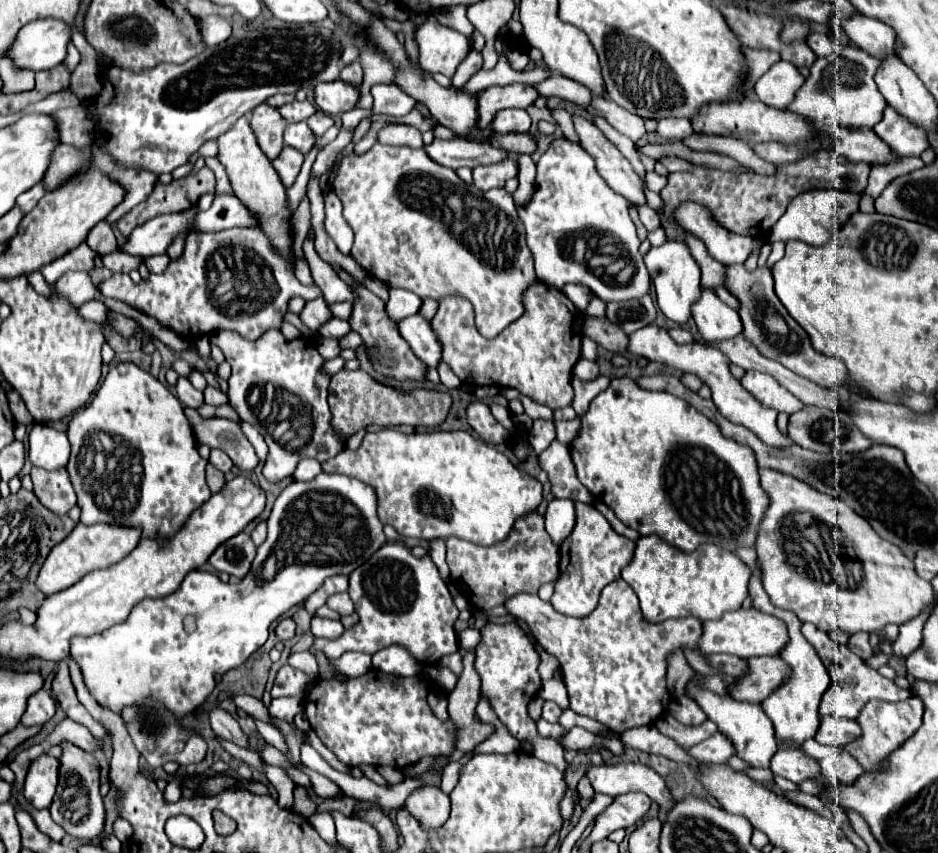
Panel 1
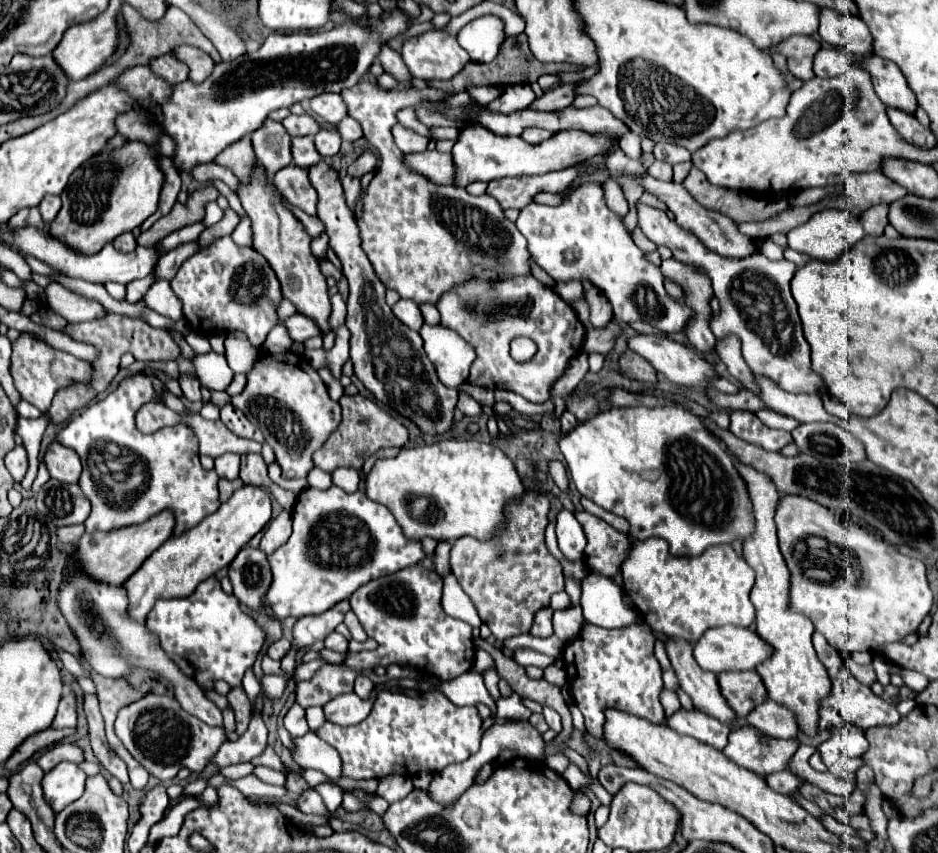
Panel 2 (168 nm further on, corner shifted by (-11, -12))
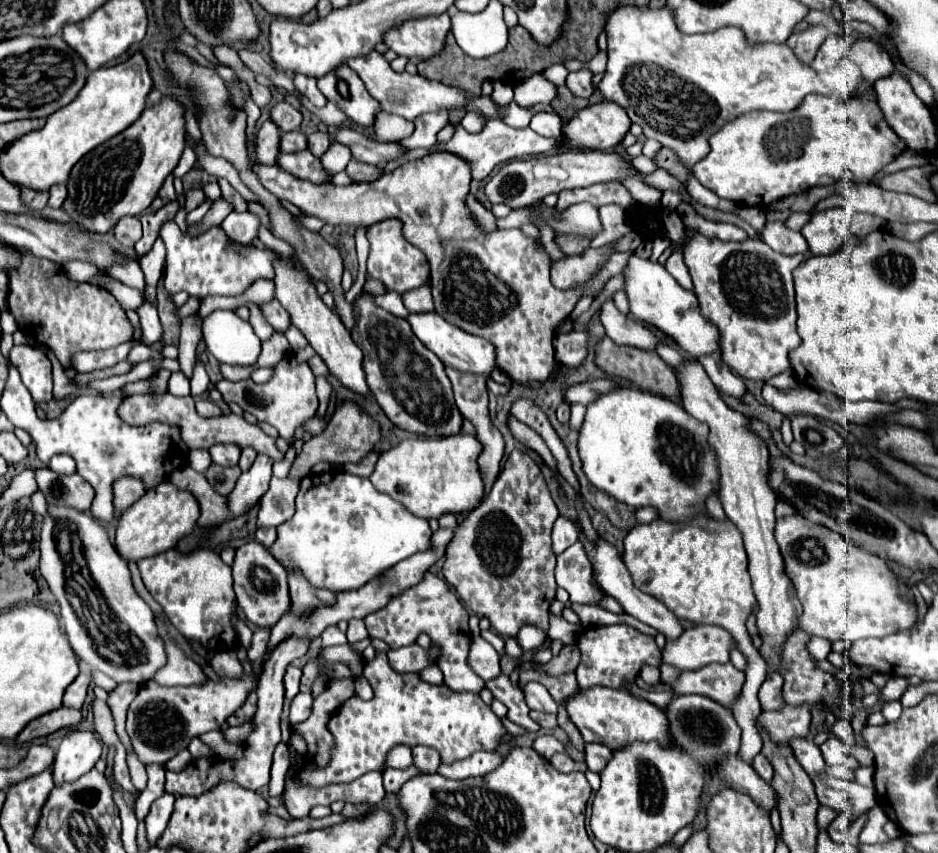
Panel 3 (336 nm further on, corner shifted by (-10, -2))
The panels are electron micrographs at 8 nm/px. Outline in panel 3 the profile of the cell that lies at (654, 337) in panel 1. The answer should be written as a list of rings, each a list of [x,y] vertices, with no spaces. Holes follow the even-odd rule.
[[[605,301],[599,309],[599,319],[607,331],[607,335],[619,343],[629,345],[637,349],[649,349],[653,351],[657,345],[657,337],[639,321],[623,315],[613,301]]]

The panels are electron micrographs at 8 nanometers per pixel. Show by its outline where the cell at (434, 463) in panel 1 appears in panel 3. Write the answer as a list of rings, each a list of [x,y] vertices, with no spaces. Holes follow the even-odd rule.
[[[465,433],[433,439],[405,439],[397,447],[379,455],[371,483],[377,491],[399,501],[409,513],[431,519],[443,513],[465,513],[479,505],[483,481],[477,467],[481,443]]]

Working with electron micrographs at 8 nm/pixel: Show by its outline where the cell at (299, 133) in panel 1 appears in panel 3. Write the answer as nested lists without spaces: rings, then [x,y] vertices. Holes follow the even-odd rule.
[[[289,131],[281,135],[281,151],[283,153],[297,153],[307,149],[307,137],[301,131]]]

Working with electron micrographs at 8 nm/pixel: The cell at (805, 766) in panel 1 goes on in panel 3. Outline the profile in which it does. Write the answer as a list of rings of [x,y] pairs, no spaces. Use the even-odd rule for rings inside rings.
[[[757,755],[753,761],[751,761],[751,767],[755,769],[755,773],[761,777],[761,779],[765,779],[767,783],[771,781],[771,777],[773,777],[773,767],[771,767],[771,763],[765,759],[765,755]]]

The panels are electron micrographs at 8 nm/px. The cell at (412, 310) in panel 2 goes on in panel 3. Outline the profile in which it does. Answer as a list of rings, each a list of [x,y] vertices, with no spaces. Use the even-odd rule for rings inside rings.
[[[385,291],[383,295],[373,297],[373,301],[375,301],[381,309],[385,309],[385,311],[397,315],[397,317],[407,317],[407,315],[409,315],[409,311],[405,309],[405,305],[403,305],[403,301],[401,301],[401,295],[397,295],[395,291]]]

